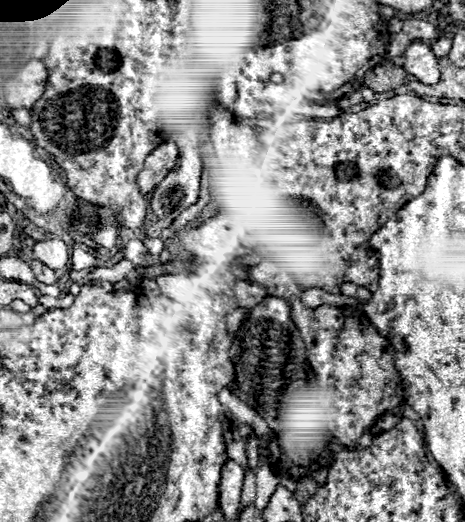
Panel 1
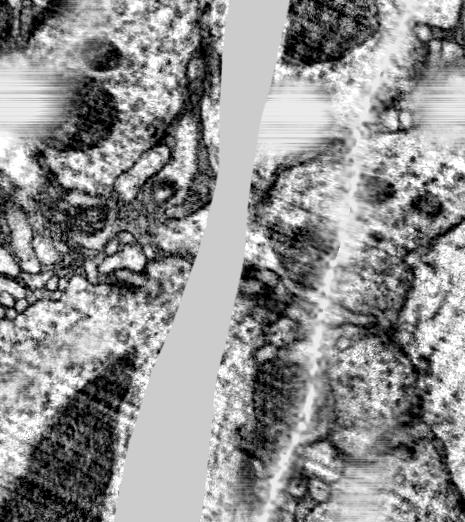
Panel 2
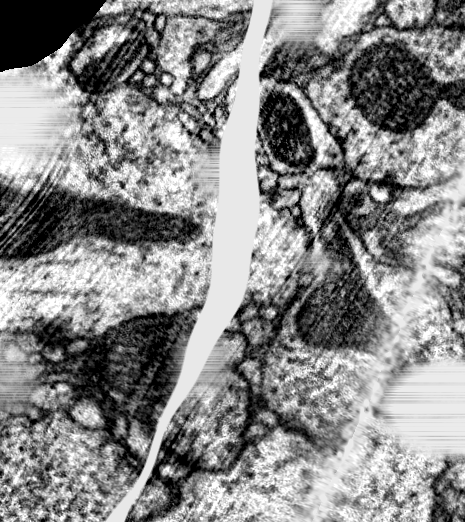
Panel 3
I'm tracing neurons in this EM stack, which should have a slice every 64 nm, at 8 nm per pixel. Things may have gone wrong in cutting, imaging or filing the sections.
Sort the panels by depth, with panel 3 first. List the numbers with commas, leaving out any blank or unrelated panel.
3, 2, 1

